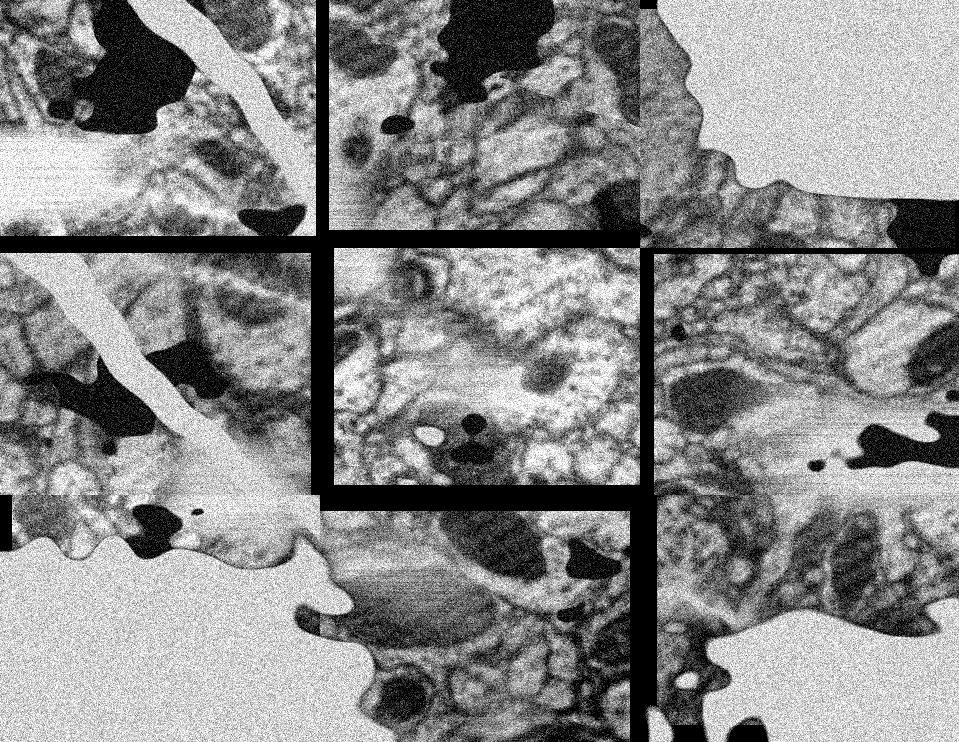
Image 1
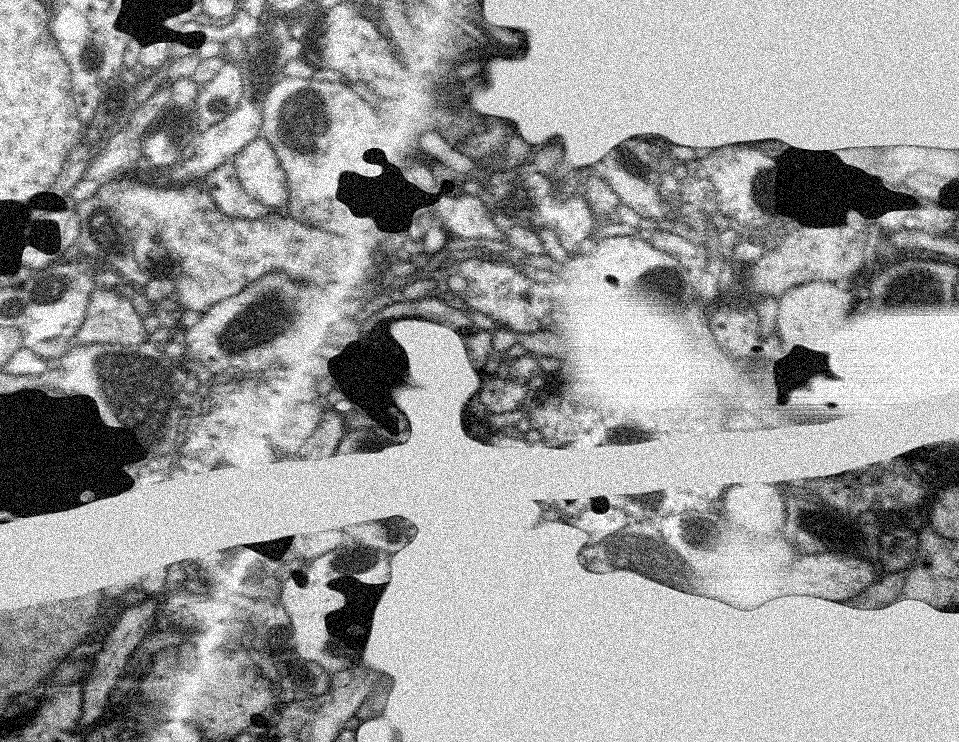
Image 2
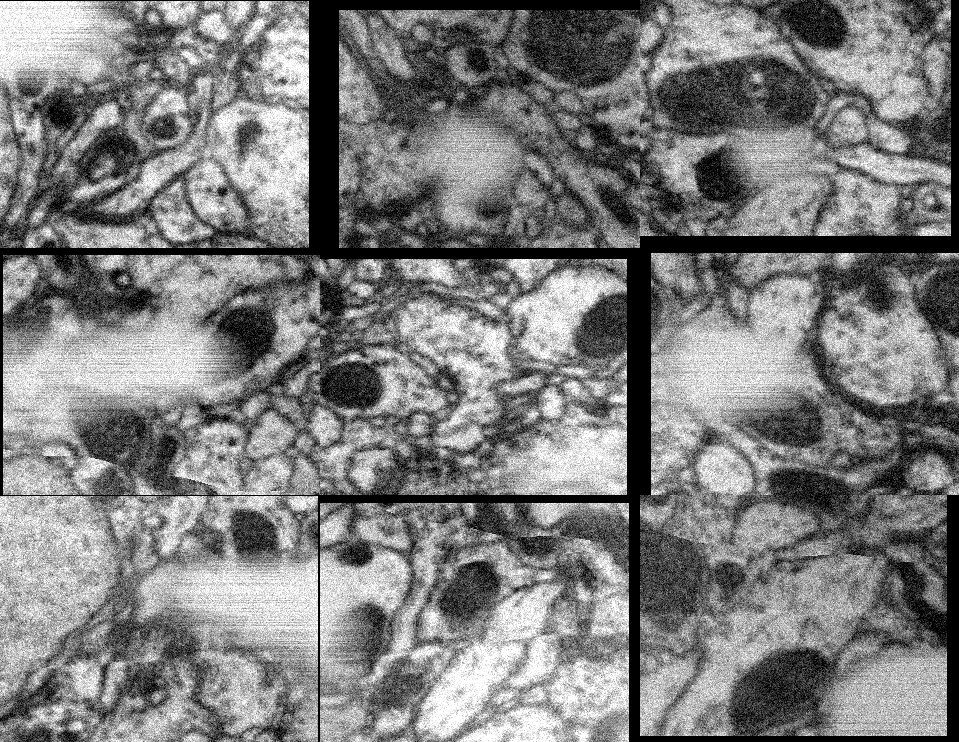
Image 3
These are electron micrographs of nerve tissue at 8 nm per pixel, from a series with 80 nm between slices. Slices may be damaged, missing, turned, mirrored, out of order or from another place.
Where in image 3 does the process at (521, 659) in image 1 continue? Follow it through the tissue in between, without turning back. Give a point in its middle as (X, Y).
(849, 130)

